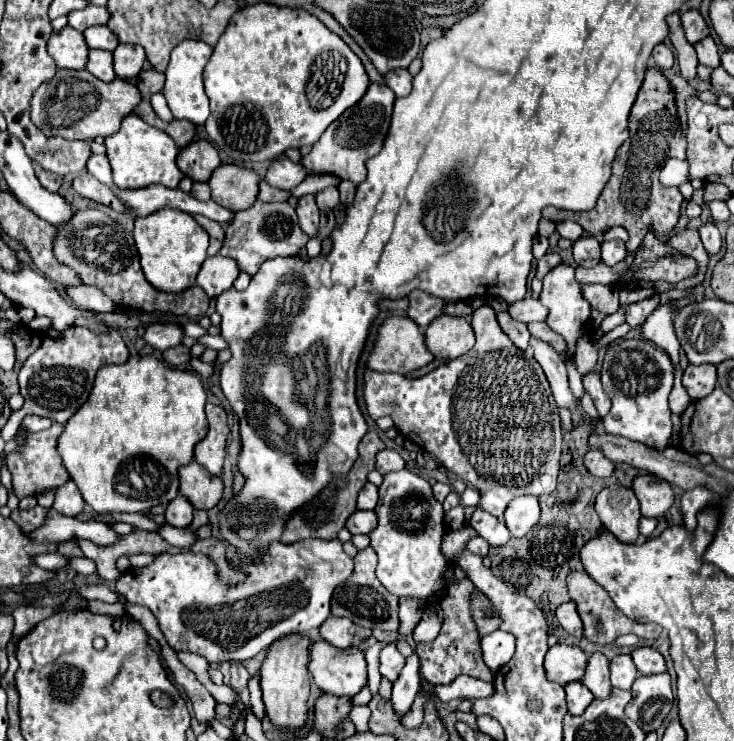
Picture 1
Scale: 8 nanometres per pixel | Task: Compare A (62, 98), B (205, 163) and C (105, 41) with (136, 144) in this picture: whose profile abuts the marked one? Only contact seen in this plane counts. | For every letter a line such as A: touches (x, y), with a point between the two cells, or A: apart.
A: touches (119, 125)
B: touches (177, 165)
C: apart

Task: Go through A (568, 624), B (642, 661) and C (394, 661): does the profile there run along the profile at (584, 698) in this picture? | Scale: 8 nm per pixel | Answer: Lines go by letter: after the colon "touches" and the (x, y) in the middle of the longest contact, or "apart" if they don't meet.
A: apart
B: apart
C: apart

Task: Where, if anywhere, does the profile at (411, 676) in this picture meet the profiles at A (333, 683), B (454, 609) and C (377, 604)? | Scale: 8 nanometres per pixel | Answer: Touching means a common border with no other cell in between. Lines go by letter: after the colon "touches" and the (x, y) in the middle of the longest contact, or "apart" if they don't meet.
A: apart
B: touches (419, 666)
C: apart

